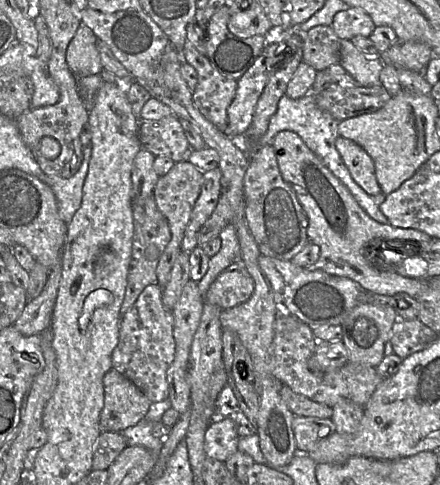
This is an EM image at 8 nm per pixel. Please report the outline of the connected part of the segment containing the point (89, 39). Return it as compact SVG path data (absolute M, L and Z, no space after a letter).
M82 23L66 51L66 64L76 77L99 74L103 69L97 49L98 38Z

